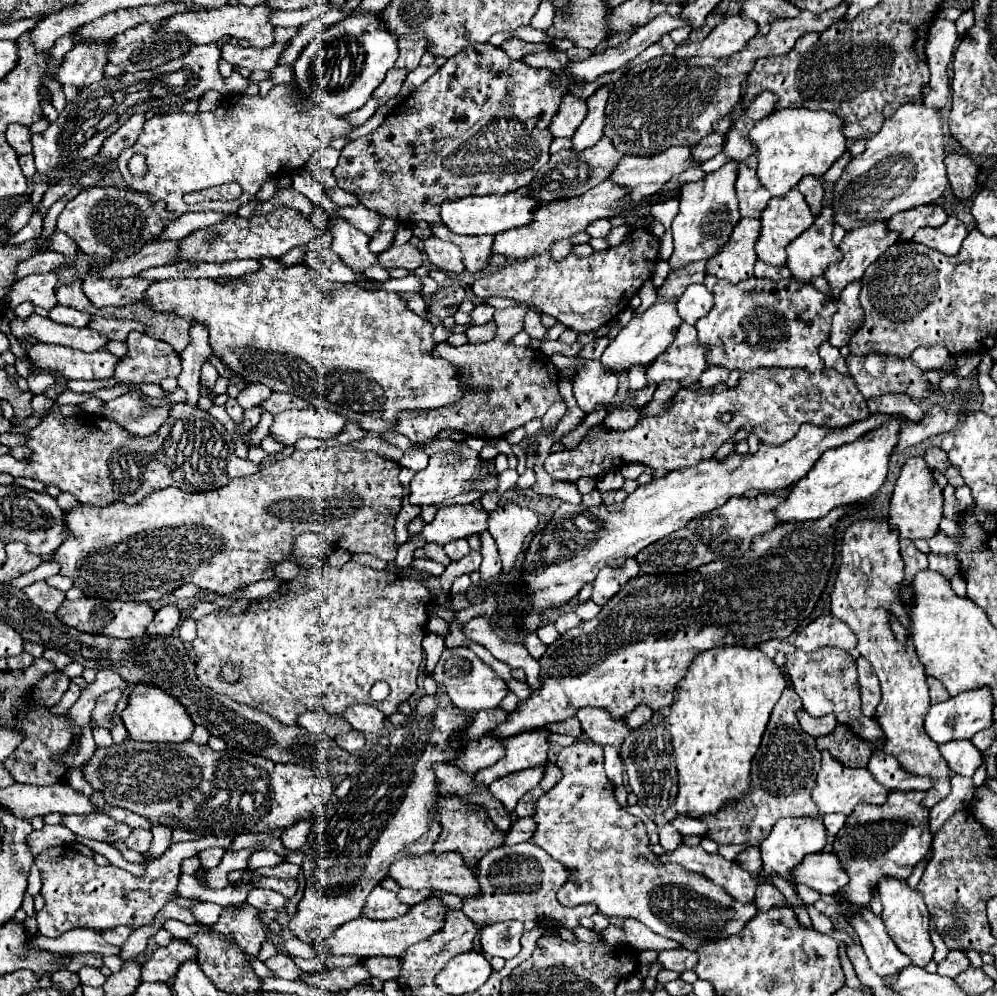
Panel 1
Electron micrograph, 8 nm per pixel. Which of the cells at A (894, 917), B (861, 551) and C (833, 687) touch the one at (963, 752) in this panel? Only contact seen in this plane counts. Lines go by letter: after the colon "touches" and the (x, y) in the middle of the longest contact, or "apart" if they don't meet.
A: apart
B: touches (944, 759)
C: apart

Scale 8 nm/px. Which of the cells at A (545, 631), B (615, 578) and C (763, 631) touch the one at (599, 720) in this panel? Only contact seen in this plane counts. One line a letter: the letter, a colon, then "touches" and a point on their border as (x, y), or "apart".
A: apart
B: apart
C: touches (601, 709)

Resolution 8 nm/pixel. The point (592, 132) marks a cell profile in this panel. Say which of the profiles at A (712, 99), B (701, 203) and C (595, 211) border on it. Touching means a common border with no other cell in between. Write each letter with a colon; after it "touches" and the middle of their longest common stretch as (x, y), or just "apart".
A: touches (604, 110)
B: apart
C: apart

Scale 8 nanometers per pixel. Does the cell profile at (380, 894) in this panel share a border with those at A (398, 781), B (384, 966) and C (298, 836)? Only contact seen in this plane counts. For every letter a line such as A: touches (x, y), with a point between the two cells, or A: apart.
A: touches (367, 897)
B: apart
C: apart

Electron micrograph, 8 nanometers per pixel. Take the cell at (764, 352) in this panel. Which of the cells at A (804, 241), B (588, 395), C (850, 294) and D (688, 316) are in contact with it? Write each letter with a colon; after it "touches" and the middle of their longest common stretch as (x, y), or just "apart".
A: touches (799, 280)
B: apart
C: touches (832, 317)
D: touches (709, 310)

